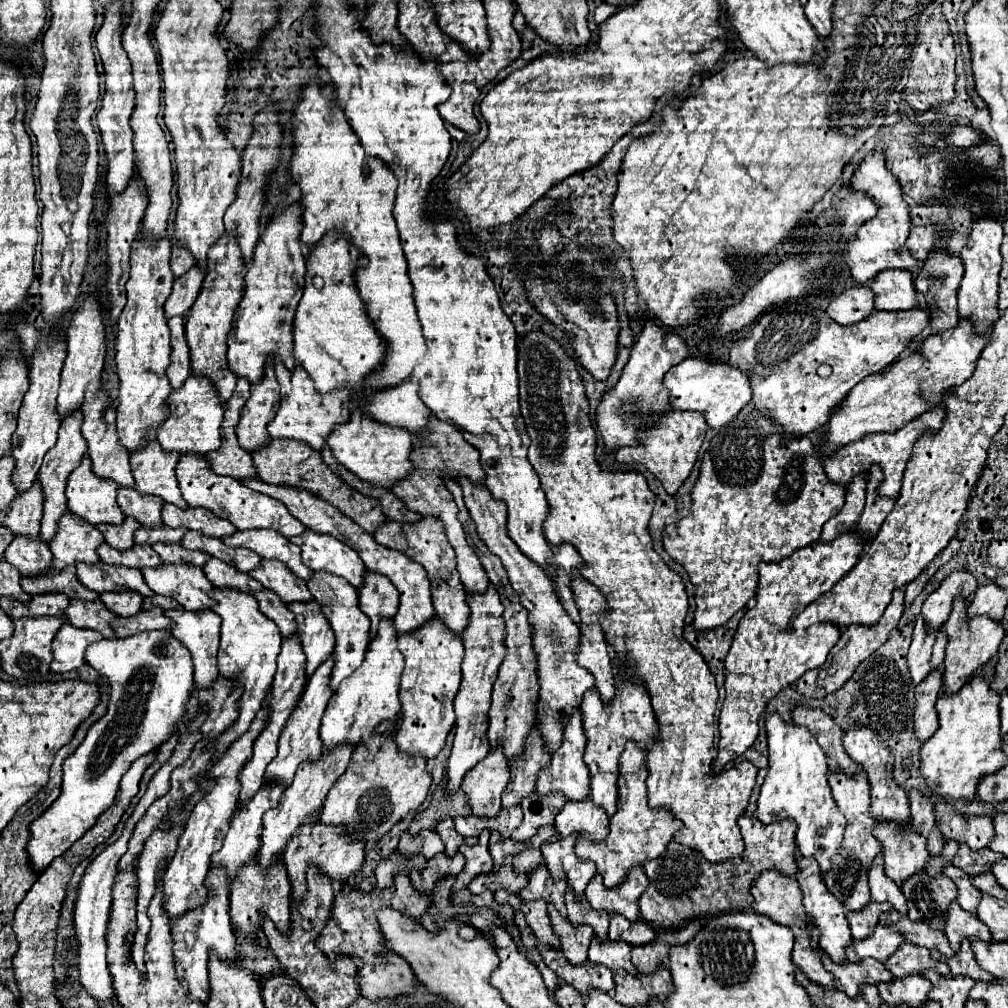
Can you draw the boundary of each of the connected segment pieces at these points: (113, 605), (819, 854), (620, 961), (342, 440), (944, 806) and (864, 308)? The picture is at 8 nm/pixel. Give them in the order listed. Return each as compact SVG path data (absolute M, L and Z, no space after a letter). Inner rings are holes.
M104 592L100 594L100 600L108 610L124 618L136 616L142 610L142 596L134 592Z
M778 714L766 716L766 734L770 768L760 788L756 818L762 824L784 818L794 820L798 824L796 842L800 854L806 858L814 858L820 864L822 876L826 876L832 868L832 856L836 854L836 850L840 850L840 844L844 842L846 828L846 818L838 810L830 792L826 754L818 746L814 734L810 734L804 726L786 724Z
M592 940L590 944L590 956L588 960L590 962L596 962L596 964L604 964L608 966L612 972L624 968L626 972L638 976L636 968L632 966L632 960L630 960L630 954L632 954L632 946L628 946L626 942L600 942L600 940Z
M354 404L354 410L352 410L352 416L350 416L348 424L344 424L344 426L336 426L336 430L332 432L332 436L328 438L328 446L330 446L332 454L334 454L334 458L336 458L336 460L346 468L346 470L350 470L350 472L356 474L358 478L362 478L362 480L366 480L366 482L370 482L370 484L374 484L374 486L378 486L378 488L390 488L390 486L394 486L396 482L408 478L408 474L412 474L412 462L410 462L410 452L412 452L412 434L410 434L408 430L404 430L404 428L392 428L392 426L382 426L382 424L378 424L378 422L372 422L368 416L360 414L360 410L356 410L356 404Z
M948 802L936 804L936 826L944 840L968 844L972 850L982 850L994 838L994 822L986 816L960 816Z
M856 286L844 290L826 308L826 314L832 316L834 322L844 326L858 324L872 312L874 312L874 294L868 286Z

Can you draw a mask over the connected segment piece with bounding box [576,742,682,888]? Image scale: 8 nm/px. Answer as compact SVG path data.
M628 742L626 750L620 758L620 796L618 796L618 812L610 818L610 834L602 842L586 842L578 838L576 856L582 860L590 860L596 864L598 874L604 878L606 888L616 888L628 876L632 866L642 866L648 860L660 858L666 854L666 846L672 840L674 832L680 830L682 822L672 818L668 810L652 810L646 802L646 754L634 744Z

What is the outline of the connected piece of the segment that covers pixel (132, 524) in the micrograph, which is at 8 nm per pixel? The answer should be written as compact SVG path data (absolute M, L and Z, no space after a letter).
M124 518L122 526L100 526L104 540L116 550L130 550L134 546L134 532L140 528L134 518Z

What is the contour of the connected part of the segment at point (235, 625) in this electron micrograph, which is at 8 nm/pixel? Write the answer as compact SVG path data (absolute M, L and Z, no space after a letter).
M216 588L212 592L212 598L216 598L216 606L212 608L220 618L222 618L222 634L220 634L220 650L218 650L218 670L220 670L220 676L222 678L228 678L232 682L236 682L236 686L242 688L242 696L238 700L238 720L230 726L230 730L224 730L220 736L216 736L212 742L206 744L206 750L212 754L212 764L210 768L216 764L216 760L220 756L224 756L224 752L232 746L234 740L238 740L246 730L248 726L252 724L256 712L262 708L262 702L270 690L270 684L272 684L272 678L274 678L274 672L276 672L276 656L280 654L280 644L282 644L282 636L280 636L280 630L274 626L274 622L270 618L266 618L260 610L258 610L258 602L252 594L244 594L244 592L236 592L236 590L220 590Z

